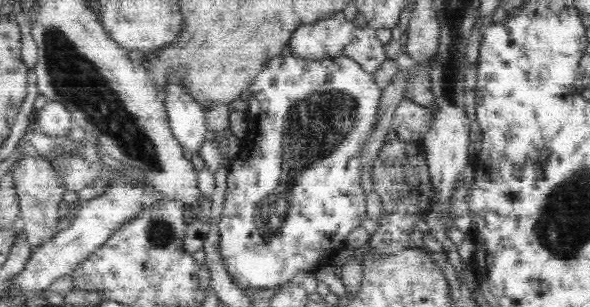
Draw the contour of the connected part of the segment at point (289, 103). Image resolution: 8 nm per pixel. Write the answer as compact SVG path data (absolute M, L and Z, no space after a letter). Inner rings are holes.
M292 55L276 57L269 61L258 77L254 78L256 78L254 85L249 87L252 89L252 97L248 99L248 105L250 105L249 133L240 145L238 160L232 161L229 166L227 190L219 219L219 239L220 253L231 277L244 287L267 289L281 287L284 283L292 281L294 275L299 272L310 270L315 273L319 271L321 264L329 265L332 257L347 247L348 234L352 233L356 227L360 227L362 221L367 218L367 193L362 190L362 167L365 165L362 160L362 151L377 125L382 88L374 81L373 74L364 71L356 61L343 56L322 60L302 59L302 57L292 57Z

